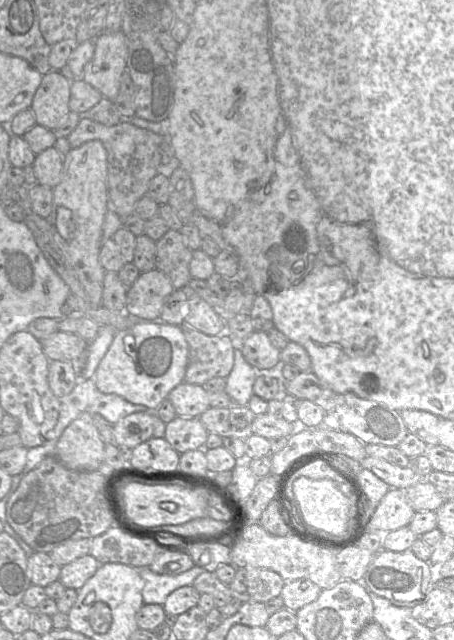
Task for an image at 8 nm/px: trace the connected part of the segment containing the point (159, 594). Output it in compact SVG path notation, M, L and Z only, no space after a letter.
M193 566L178 575L162 575L153 572L150 568L135 568L144 580L142 591L144 604L164 605L168 596L176 589L192 585L194 580L205 570L199 566Z

